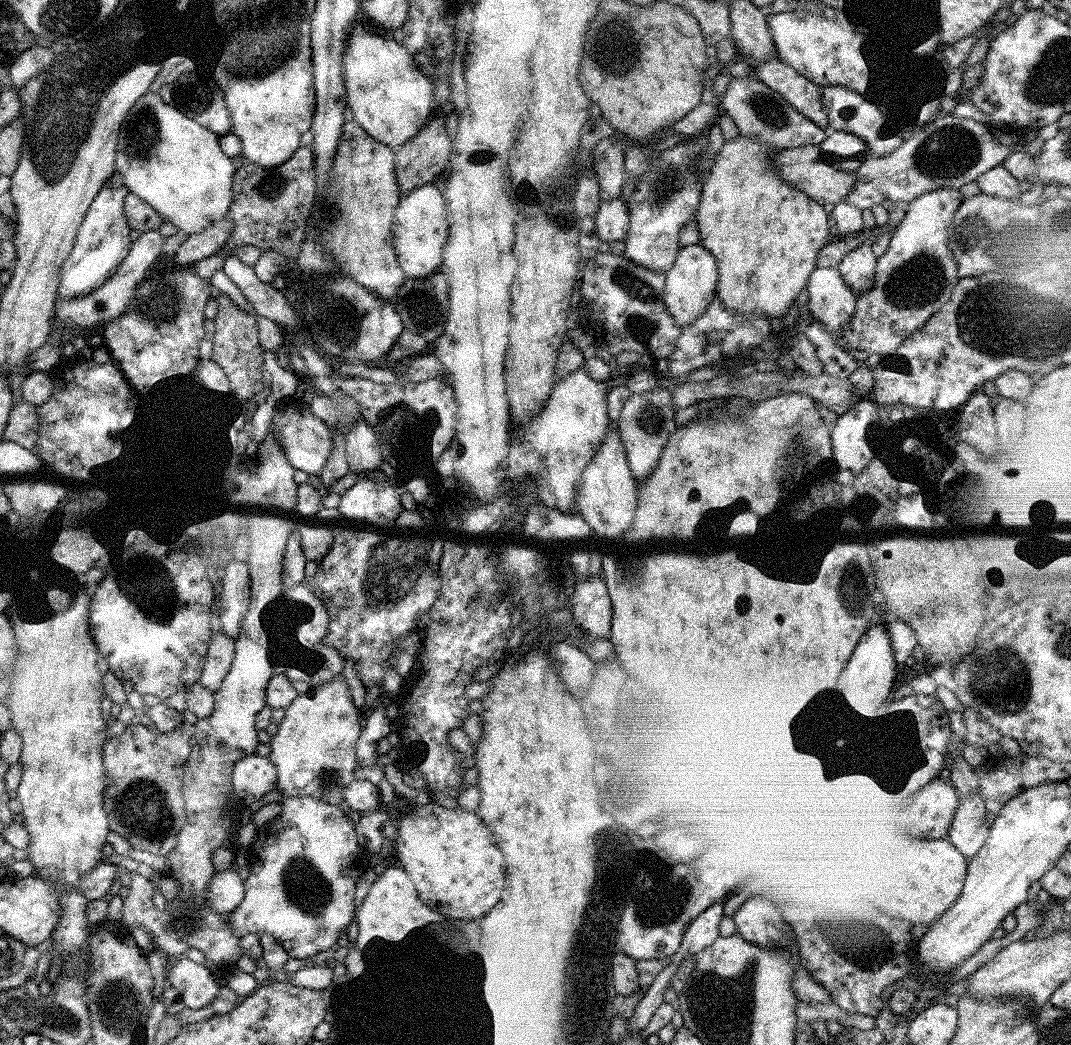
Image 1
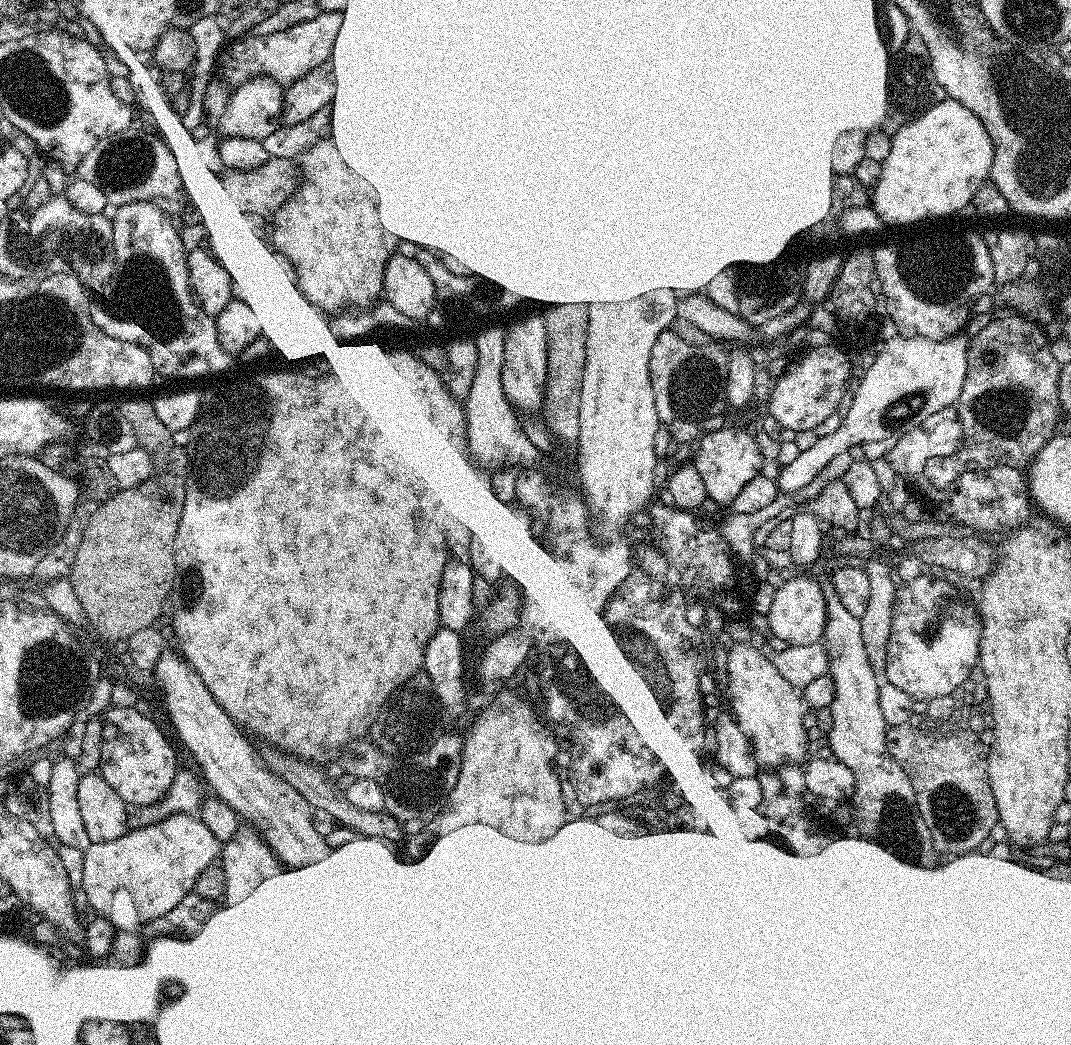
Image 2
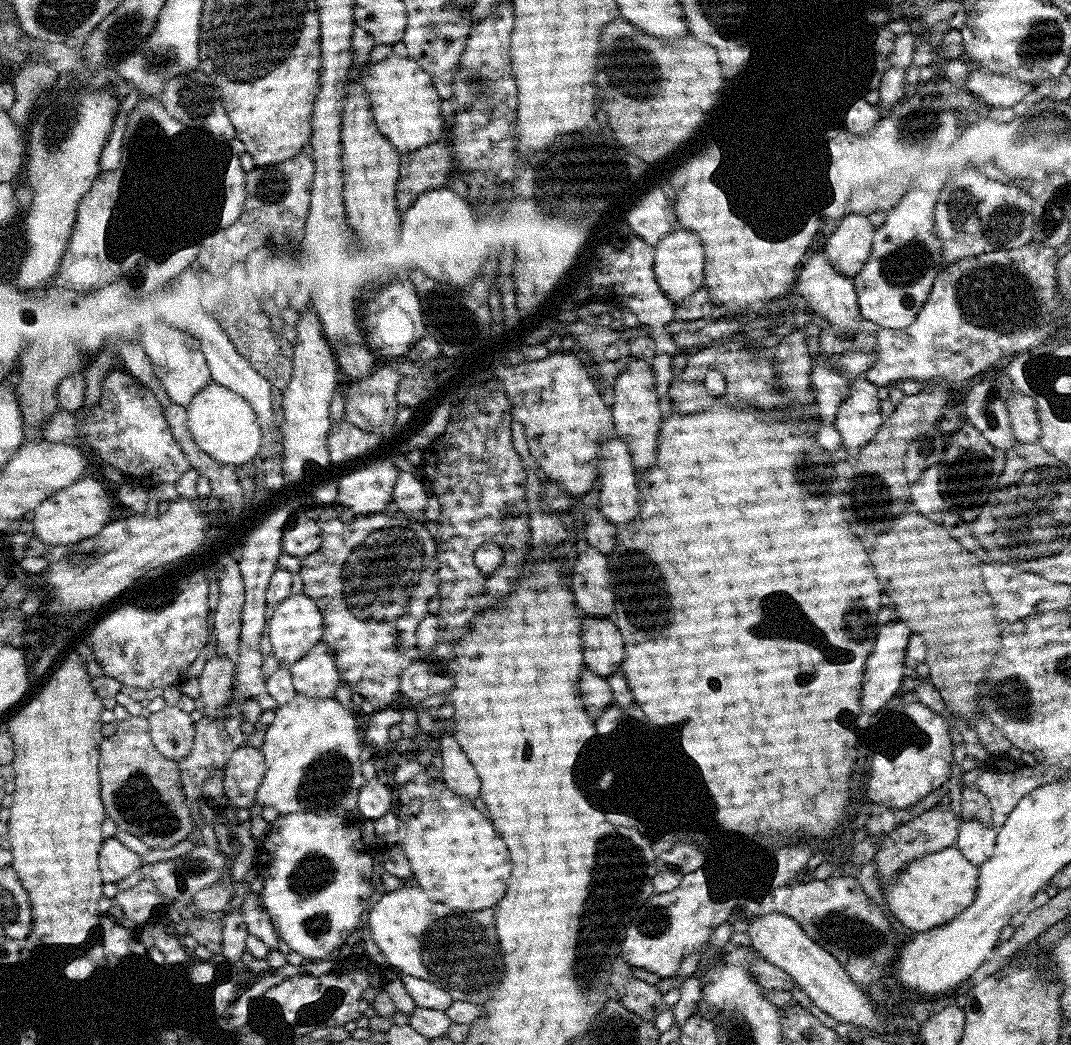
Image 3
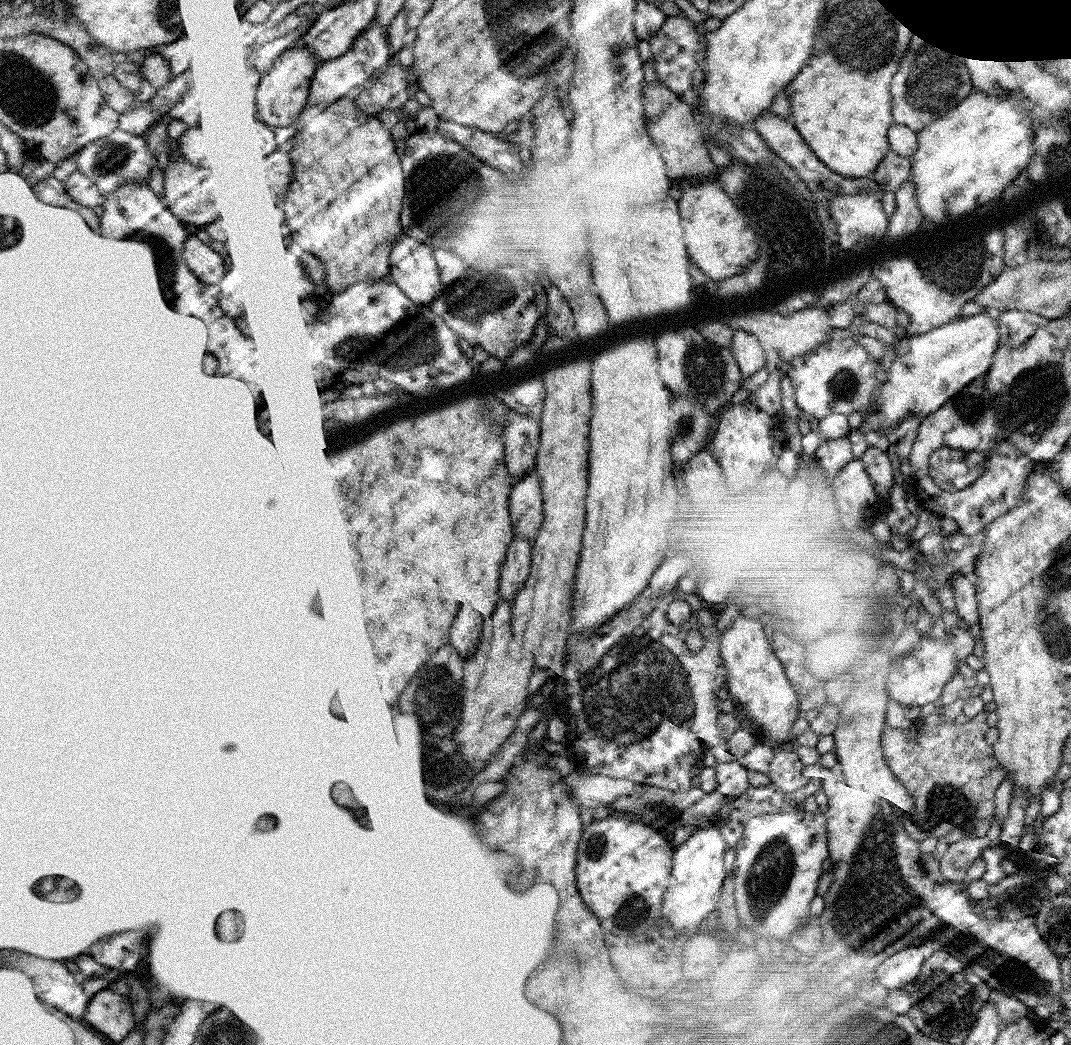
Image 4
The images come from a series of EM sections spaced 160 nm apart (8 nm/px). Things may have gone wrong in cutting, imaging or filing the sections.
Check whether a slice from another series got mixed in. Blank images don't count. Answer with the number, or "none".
none

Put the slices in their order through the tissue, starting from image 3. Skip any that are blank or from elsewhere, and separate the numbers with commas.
3, 1, 2, 4

